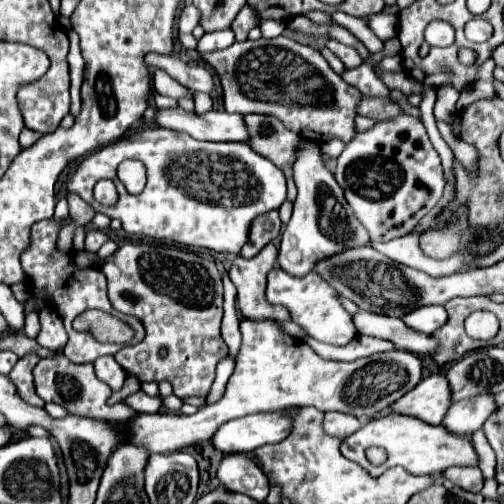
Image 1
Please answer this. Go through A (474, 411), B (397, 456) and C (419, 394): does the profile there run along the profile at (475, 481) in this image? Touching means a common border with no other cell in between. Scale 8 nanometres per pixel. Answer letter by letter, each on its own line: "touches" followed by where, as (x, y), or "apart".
A: apart
B: touches (459, 465)
C: apart

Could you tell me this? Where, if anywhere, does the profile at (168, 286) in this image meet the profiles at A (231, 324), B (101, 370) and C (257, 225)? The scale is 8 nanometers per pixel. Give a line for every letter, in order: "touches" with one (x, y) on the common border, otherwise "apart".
A: touches (222, 317)
B: touches (120, 365)
C: apart

